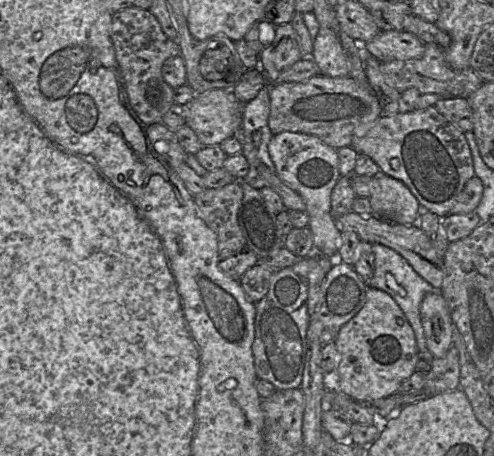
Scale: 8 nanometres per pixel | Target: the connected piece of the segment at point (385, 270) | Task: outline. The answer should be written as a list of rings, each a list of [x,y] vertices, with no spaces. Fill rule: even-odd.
[[[379,243],[372,244],[372,247],[375,254],[375,269],[373,277],[368,282],[367,286],[369,288],[382,290],[394,299],[394,301],[403,311],[405,317],[407,318],[415,333],[416,343],[419,351],[426,350],[427,345],[420,316],[420,306],[426,294],[430,292],[435,292],[437,290],[435,290],[431,284],[429,284],[426,280],[419,276],[416,271],[411,267],[411,265],[407,262],[407,260],[393,249]],[[388,274],[392,274],[397,284],[405,289],[406,295],[404,297],[400,296],[397,292],[387,286],[386,275]]]

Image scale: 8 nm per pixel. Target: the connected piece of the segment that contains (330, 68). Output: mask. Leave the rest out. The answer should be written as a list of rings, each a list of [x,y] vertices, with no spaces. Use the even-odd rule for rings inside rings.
[[[320,26],[313,40],[310,58],[317,64],[320,74],[332,78],[350,76],[349,63],[337,32]]]

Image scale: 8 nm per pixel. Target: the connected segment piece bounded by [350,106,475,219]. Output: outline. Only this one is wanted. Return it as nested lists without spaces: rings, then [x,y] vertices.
[[[435,107],[416,109],[393,116],[381,116],[351,146],[369,156],[380,171],[403,182],[419,204],[443,219],[451,214],[464,186],[475,174],[464,133]]]

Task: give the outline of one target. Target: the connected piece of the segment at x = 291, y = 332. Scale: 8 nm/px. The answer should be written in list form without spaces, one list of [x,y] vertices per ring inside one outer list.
[[[308,257],[272,274],[267,294],[255,303],[255,337],[252,344],[254,367],[259,379],[268,381],[276,390],[300,388],[307,360]]]

